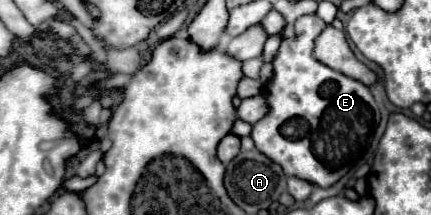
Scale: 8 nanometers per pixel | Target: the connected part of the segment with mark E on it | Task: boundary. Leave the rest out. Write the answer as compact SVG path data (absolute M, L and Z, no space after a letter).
M299 16L295 20L295 40L283 38L275 58L273 58L273 78L263 86L263 96L269 102L269 112L253 126L251 138L255 142L255 148L261 150L261 154L265 154L267 158L273 158L273 162L277 162L287 176L297 176L303 178L307 182L313 182L315 186L327 188L333 186L339 178L343 178L351 164L351 160L357 158L359 148L365 148L367 142L371 142L371 136L379 124L379 104L375 102L371 90L321 64L317 58L313 58L313 42L315 38L325 30L325 22L319 16Z

